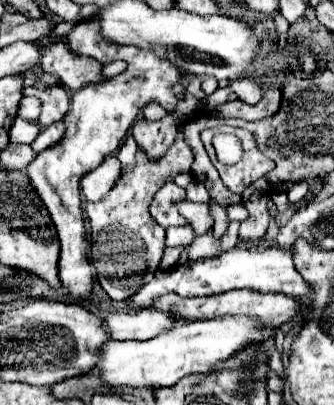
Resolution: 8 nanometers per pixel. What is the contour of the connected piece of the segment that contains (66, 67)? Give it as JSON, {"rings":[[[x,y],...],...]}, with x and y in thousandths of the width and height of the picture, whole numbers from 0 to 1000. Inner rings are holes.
{"rings":[[[180,101],[132,111],[132,136],[120,146],[120,160],[138,180],[174,185],[174,200],[210,225],[228,225],[263,205],[293,205],[320,195],[299,185],[305,156],[293,156],[287,146],[240,141],[216,131],[198,116],[198,106],[180,106]]]}

